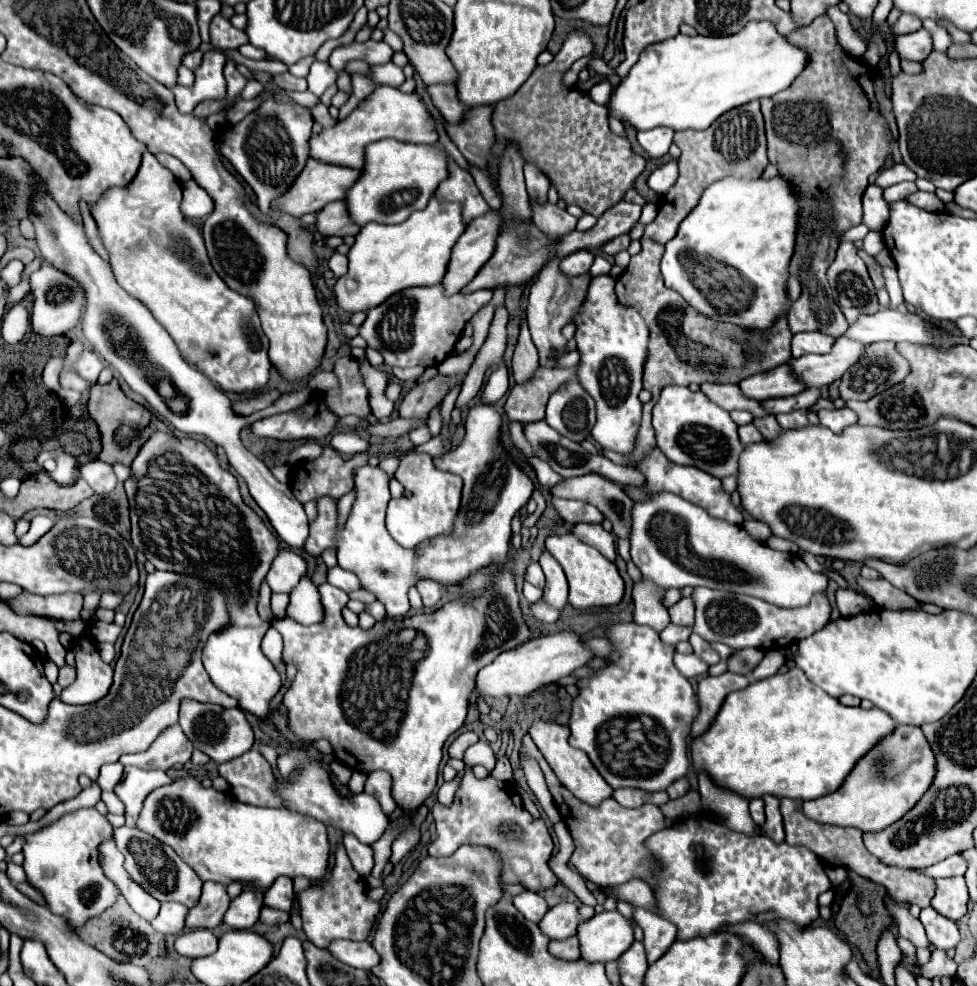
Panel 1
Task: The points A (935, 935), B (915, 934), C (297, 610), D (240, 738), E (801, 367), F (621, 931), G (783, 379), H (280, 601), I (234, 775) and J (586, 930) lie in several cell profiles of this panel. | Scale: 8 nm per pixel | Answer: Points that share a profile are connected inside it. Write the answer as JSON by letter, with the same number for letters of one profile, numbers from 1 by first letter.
{"A":1,"B":2,"C":3,"D":4,"E":5,"F":6,"G":7,"H":8,"I":9,"J":6}

